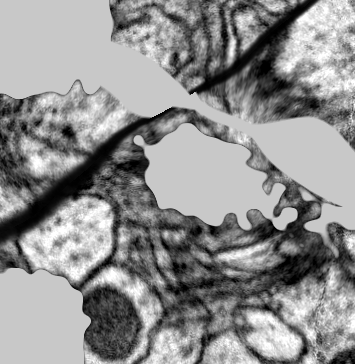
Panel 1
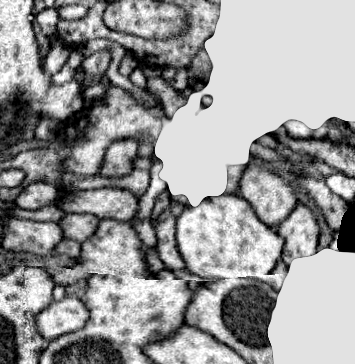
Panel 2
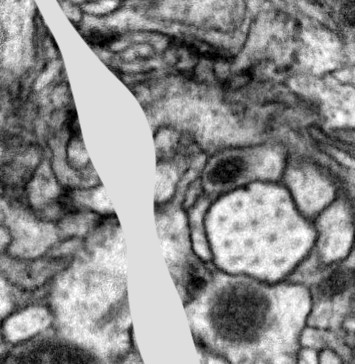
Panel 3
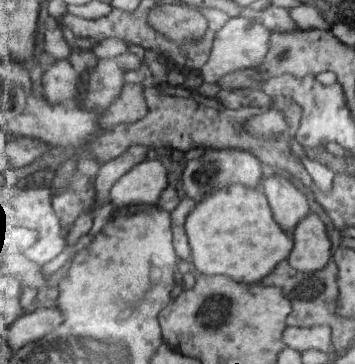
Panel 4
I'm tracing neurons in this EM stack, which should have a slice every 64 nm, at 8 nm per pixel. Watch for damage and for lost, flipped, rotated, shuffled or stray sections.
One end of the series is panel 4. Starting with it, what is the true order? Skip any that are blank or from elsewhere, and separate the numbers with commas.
4, 3, 2, 1

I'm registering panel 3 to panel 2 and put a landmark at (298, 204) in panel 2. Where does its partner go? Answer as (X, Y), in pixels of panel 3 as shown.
(338, 192)

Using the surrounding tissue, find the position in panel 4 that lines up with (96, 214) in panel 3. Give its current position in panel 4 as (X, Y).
(111, 207)

